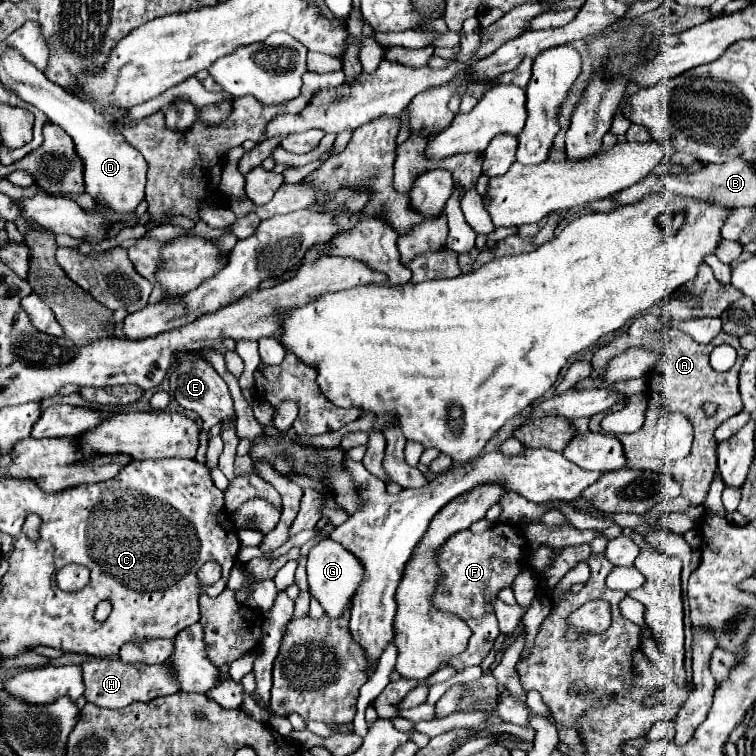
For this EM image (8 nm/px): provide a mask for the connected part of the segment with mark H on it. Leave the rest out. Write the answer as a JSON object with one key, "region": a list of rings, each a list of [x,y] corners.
{"region":[[[98,658],[84,662],[82,672],[86,684],[86,700],[104,708],[124,708],[132,702],[150,702],[158,696],[174,694],[180,690],[180,684],[176,684],[176,678],[172,678],[172,668],[168,668],[168,662],[128,664],[120,658]]]}

